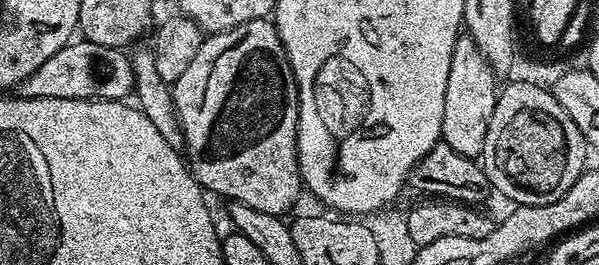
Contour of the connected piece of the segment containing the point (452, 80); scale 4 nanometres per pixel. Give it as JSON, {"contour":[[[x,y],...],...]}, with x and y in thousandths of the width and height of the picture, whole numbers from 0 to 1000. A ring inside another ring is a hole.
{"contour":[[[780,128],[761,140],[758,204],[751,219],[751,279],[745,294],[745,385],[738,415],[740,540],[750,543],[765,581],[800,592],[808,566],[811,491],[818,475],[818,445],[825,430],[825,400],[831,358],[830,275],[811,234],[805,189]]]}

